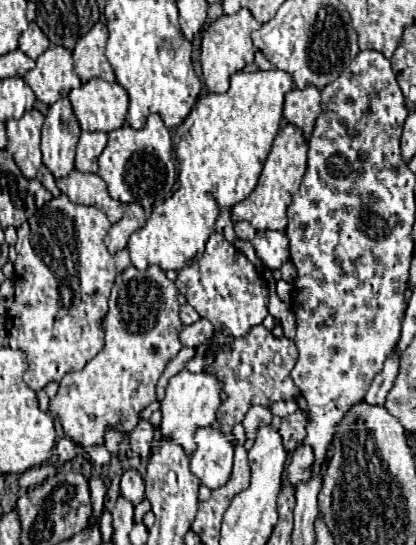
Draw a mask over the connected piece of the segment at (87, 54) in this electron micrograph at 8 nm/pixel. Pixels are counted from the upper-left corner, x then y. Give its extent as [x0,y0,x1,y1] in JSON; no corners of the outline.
[75,22,115,82]

